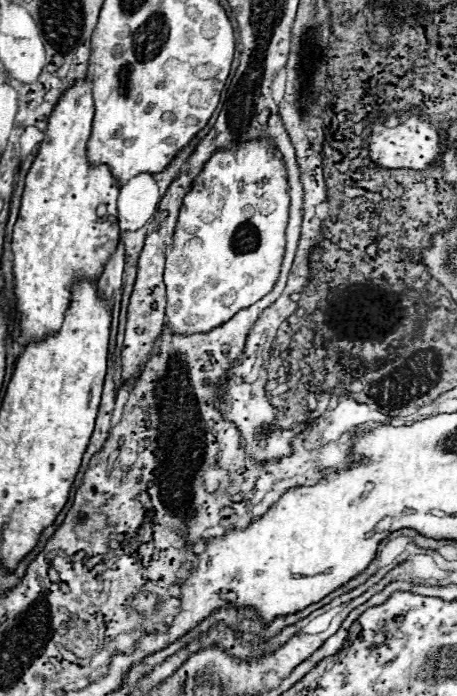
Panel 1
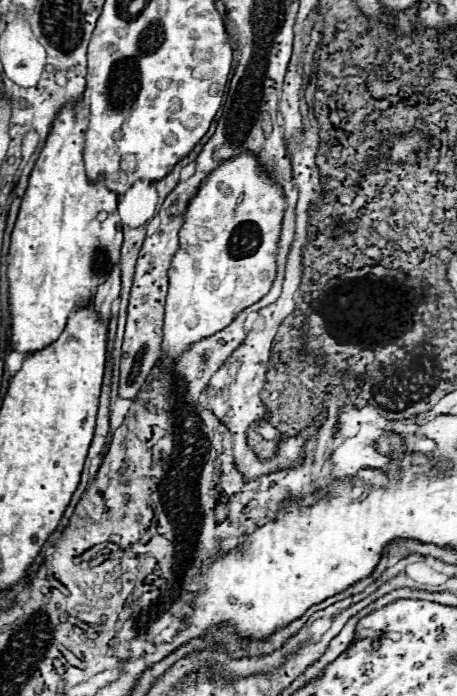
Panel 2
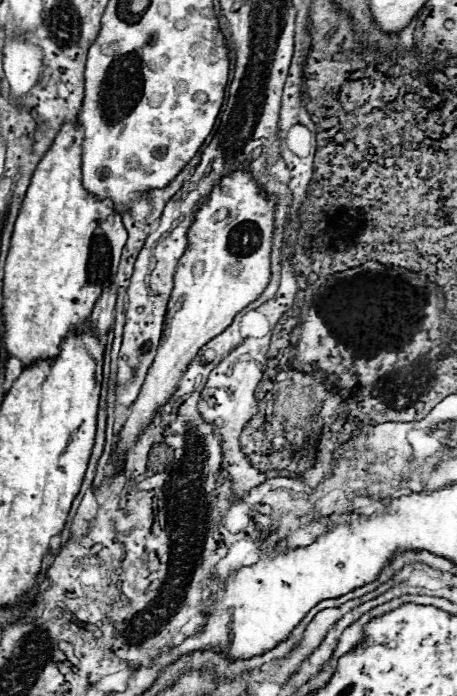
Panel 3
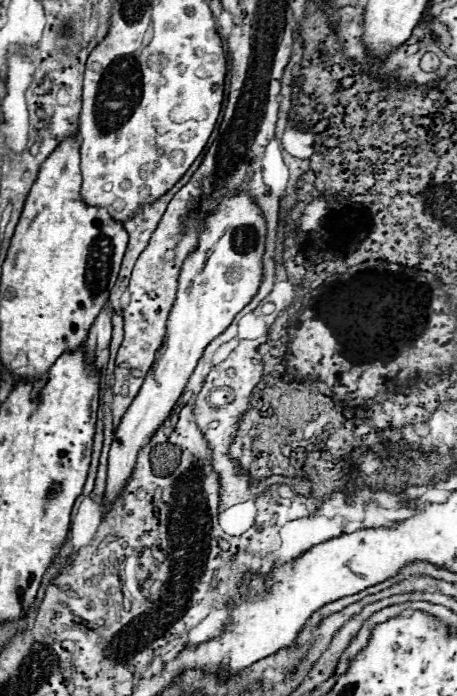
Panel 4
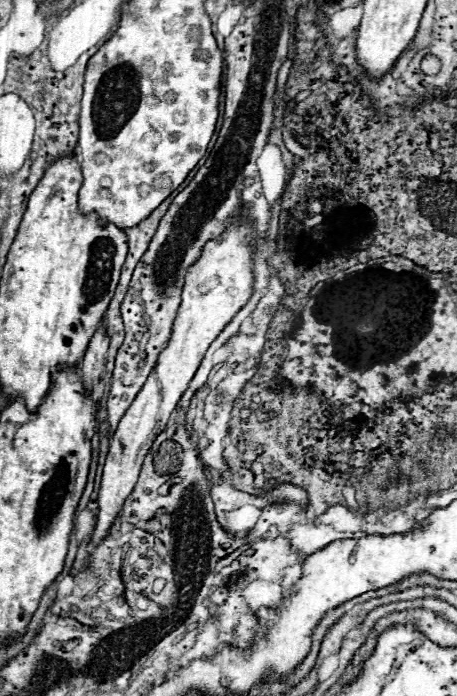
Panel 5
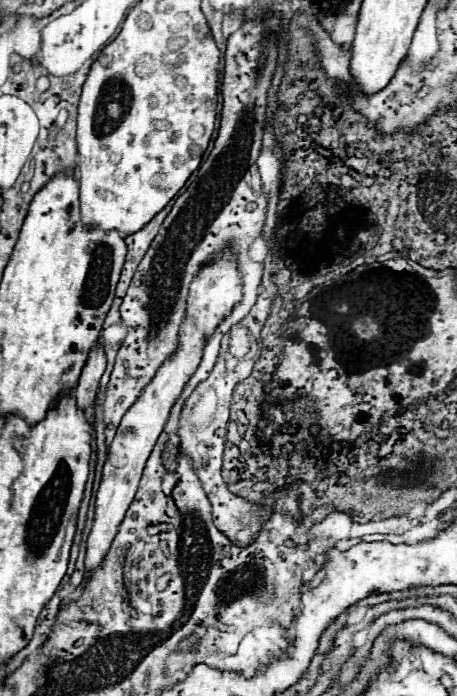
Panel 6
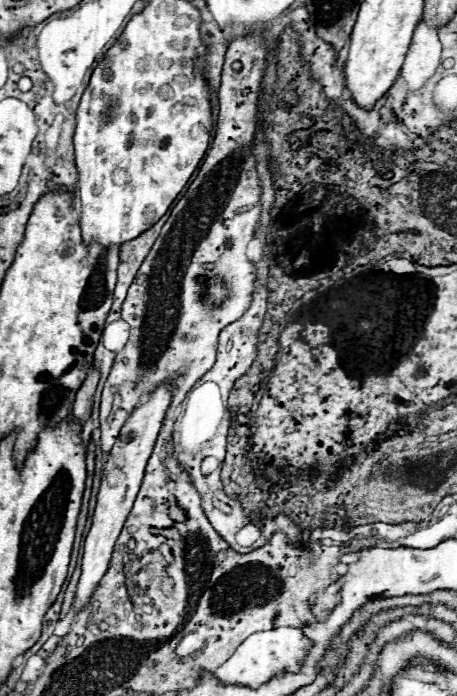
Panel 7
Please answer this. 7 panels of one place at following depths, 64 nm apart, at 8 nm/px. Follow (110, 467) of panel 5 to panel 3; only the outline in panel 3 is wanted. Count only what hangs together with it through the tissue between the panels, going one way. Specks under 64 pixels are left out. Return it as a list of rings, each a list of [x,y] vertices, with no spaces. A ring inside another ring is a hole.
[[[244,170],[222,178],[196,212],[196,220],[188,232],[190,244],[174,272],[174,290],[154,364],[114,444],[116,472],[124,470],[128,450],[138,442],[138,436],[150,426],[150,420],[154,420],[160,408],[170,402],[170,396],[178,390],[182,372],[186,372],[202,344],[208,344],[224,332],[234,316],[254,302],[270,282],[274,204],[276,202],[254,184],[252,174]]]

